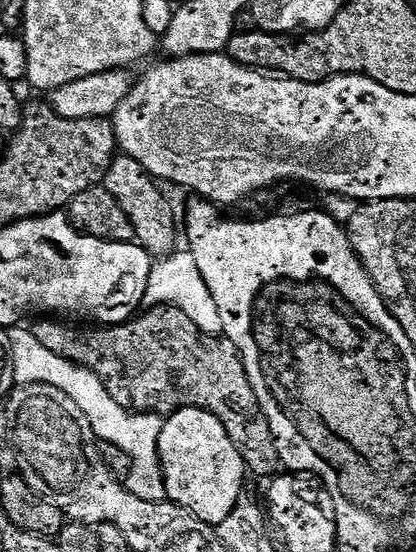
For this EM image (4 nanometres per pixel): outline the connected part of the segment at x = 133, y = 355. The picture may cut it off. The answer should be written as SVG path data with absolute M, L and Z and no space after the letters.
M163 306L161 308L151 308L143 314L135 315L133 318L126 321L125 324L111 324L109 326L86 326L82 328L73 328L73 323L59 322L54 318L42 318L38 325L33 325L32 331L34 340L40 342L40 346L45 346L46 349L52 350L52 354L60 354L60 358L68 358L74 364L80 364L82 367L92 370L100 378L100 382L104 382L104 386L108 390L108 394L112 394L112 398L116 398L116 402L121 408L127 408L130 412L135 414L157 414L163 418L170 415L172 412L179 412L182 408L199 408L205 412L210 412L218 419L219 422L228 430L228 434L233 438L235 444L238 445L242 460L246 463L247 469L251 473L254 472L258 476L273 477L274 471L279 471L280 461L278 458L278 451L276 450L276 442L272 430L268 426L268 418L264 414L264 410L260 406L260 402L256 398L256 394L252 390L252 382L248 378L248 374L244 370L244 362L240 358L240 354L236 350L236 346L231 340L219 338L217 335L202 332L200 326L196 326L196 322L192 322L192 318L188 318L188 314L184 314L184 310L179 308L171 308Z

